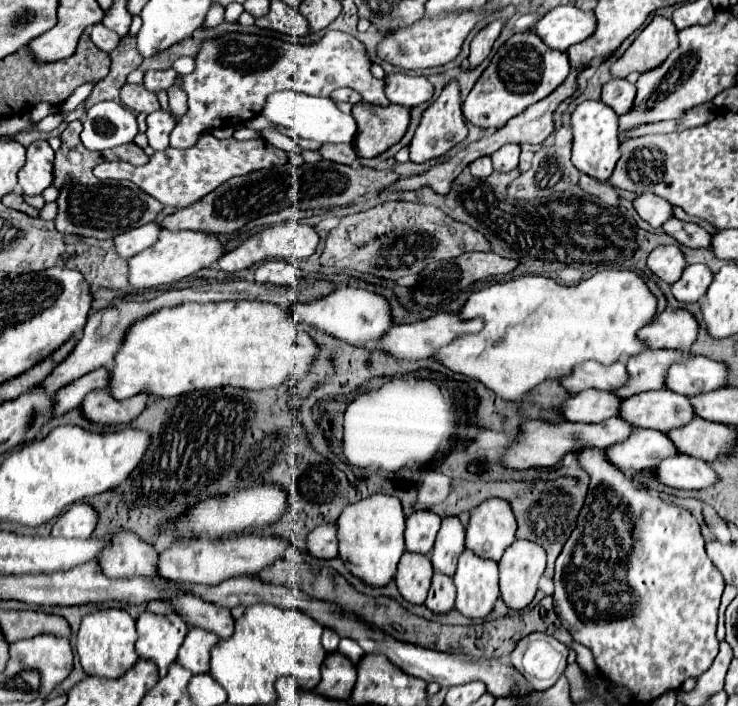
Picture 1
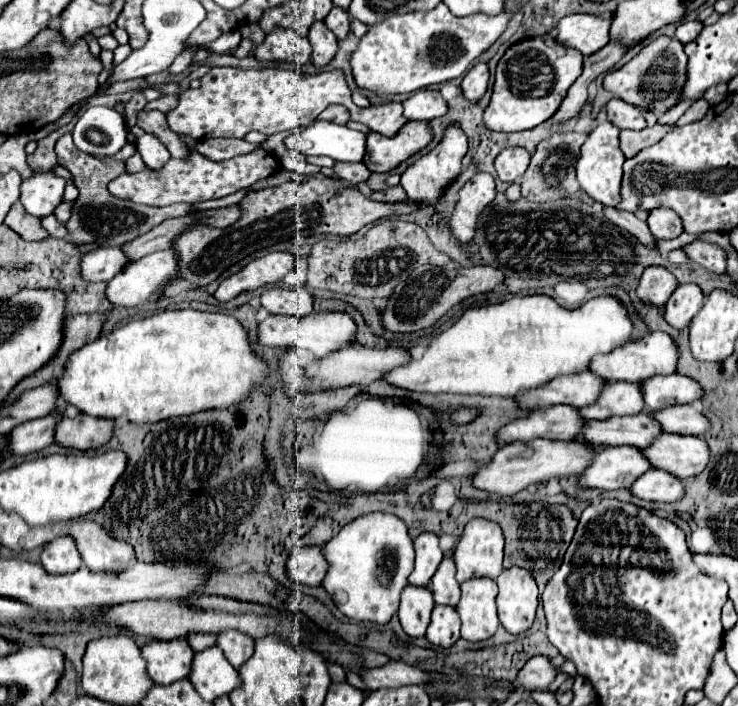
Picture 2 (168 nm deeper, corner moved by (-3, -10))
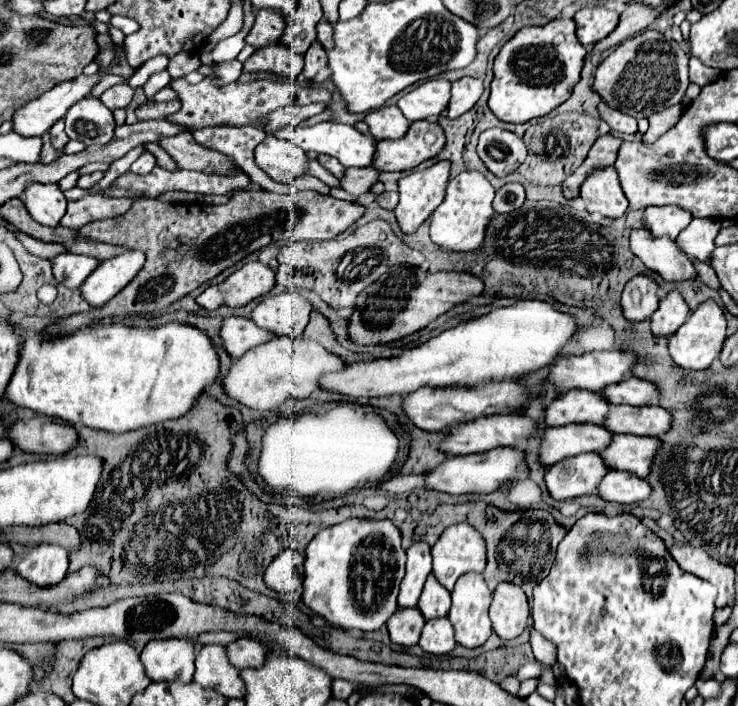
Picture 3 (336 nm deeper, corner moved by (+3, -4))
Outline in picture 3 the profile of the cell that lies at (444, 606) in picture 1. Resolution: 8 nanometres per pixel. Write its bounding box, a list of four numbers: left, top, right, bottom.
[419,618,455,656]

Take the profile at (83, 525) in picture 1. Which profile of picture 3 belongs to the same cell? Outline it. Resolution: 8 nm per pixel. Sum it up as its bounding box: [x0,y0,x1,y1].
[15,544,69,588]

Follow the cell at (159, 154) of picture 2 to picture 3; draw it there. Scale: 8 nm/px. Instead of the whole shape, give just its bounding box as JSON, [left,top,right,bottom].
[131,152,155,174]

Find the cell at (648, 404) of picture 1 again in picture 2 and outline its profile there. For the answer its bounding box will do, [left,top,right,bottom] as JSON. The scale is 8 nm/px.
[581,412,663,448]

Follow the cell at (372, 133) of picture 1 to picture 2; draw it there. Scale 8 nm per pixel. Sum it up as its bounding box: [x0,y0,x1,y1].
[365,120,433,172]

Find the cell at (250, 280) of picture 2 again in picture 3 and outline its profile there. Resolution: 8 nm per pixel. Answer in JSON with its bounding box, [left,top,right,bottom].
[197,260,275,312]

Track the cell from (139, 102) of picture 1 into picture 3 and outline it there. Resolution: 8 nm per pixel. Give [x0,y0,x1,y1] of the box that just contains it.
[159,132,241,176]

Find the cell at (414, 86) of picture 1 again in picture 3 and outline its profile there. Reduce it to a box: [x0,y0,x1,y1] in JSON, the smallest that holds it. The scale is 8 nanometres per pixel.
[397,78,451,122]

